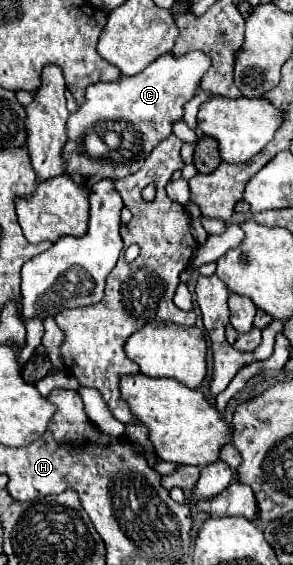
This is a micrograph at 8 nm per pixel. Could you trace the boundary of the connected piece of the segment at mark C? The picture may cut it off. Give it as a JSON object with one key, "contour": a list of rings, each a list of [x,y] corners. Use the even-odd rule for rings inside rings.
{"contour":[[[192,51],[182,57],[174,57],[168,53],[152,61],[138,75],[120,75],[112,83],[88,85],[84,93],[84,103],[68,117],[68,141],[62,149],[62,159],[66,165],[64,173],[80,187],[88,187],[90,181],[96,183],[104,177],[118,181],[134,175],[142,167],[148,153],[172,133],[172,121],[182,119],[184,103],[188,103],[196,95],[200,77],[208,71],[208,67],[210,57],[206,53]],[[100,123],[106,123],[106,129],[110,129],[112,125],[112,131],[116,131],[120,137],[120,145],[112,149],[112,161],[90,157],[82,143],[88,129],[96,127],[94,131],[98,131],[100,137],[104,135],[104,129],[98,129]]]}

